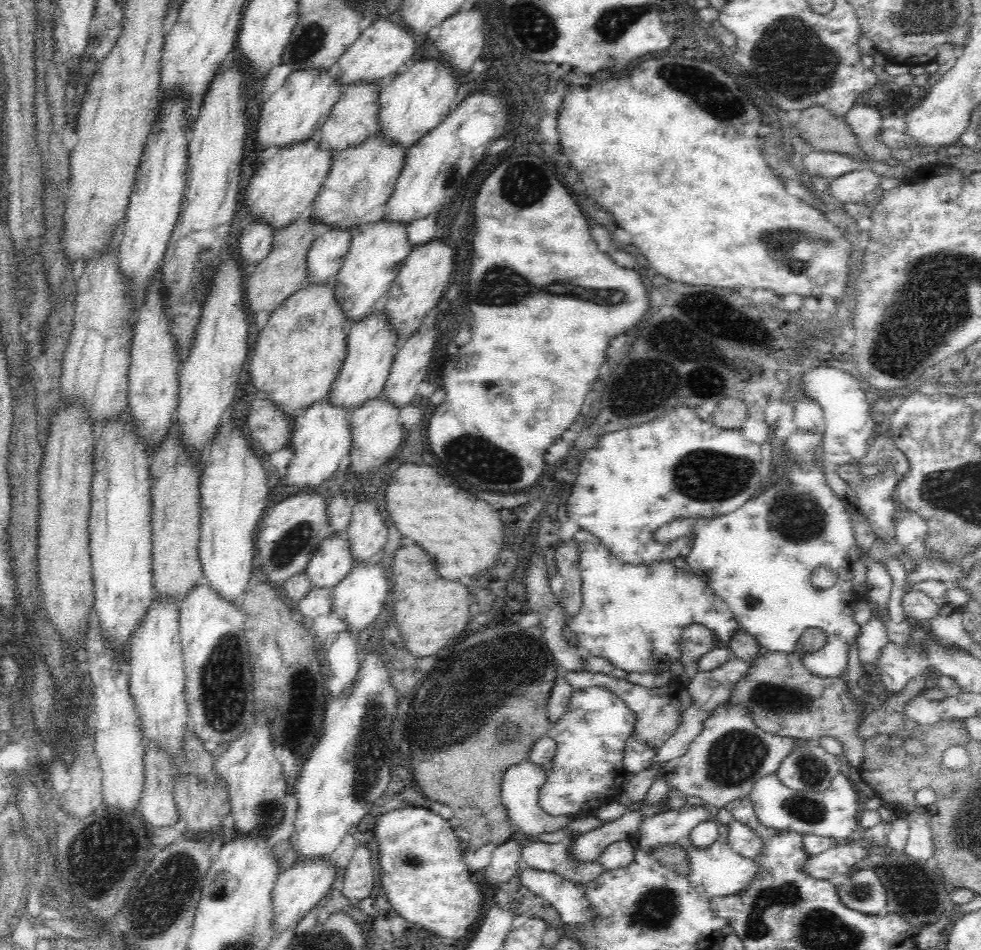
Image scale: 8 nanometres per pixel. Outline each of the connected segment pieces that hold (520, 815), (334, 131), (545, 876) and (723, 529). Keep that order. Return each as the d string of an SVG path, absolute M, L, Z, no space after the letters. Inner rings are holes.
M524 759L518 764L509 766L501 778L501 801L507 810L507 818L513 832L524 831L526 833L542 833L554 832L558 828L566 826L569 821L576 819L583 815L594 815L595 810L601 806L600 799L590 802L586 810L582 810L580 814L574 816L562 816L556 818L546 814L538 804L539 792L545 781L545 772L541 766L538 766L527 759Z
M356 84L348 86L340 93L339 99L332 107L326 122L322 125L317 147L328 154L340 154L348 148L360 146L368 138L377 134L377 98L380 87L377 84Z
M520 868L520 885L534 896L544 899L558 912L565 927L591 917L582 888L560 878L555 872Z
M796 429L796 431L791 433L784 441L784 443L786 443L786 449L788 449L788 456L790 456L784 470L780 472L780 475L773 477L773 479L763 484L762 494L758 494L756 500L748 500L740 510L736 510L736 512L732 512L732 514L718 516L718 518L696 518L696 520L678 520L678 522L674 520L670 522L670 524L660 528L660 530L656 532L655 538L661 542L674 542L674 540L686 537L688 534L690 534L690 536L695 534L694 547L686 557L687 564L690 566L691 571L694 575L698 575L707 582L707 585L716 593L716 596L719 596L729 606L736 622L739 624L739 628L745 630L752 638L755 638L756 642L758 642L758 646L764 646L764 648L768 650L768 653L796 653L796 644L802 636L802 633L806 632L806 629L822 629L822 632L825 634L825 643L818 650L815 650L814 654L800 654L802 664L808 672L820 678L840 678L842 674L847 671L850 646L857 642L857 638L861 633L861 626L859 623L856 623L854 610L852 610L852 605L856 604L860 598L854 594L854 587L851 581L851 566L857 559L859 547L855 542L855 532L850 522L849 511L846 510L845 503L826 486L826 477L823 476L822 467L819 466L817 454L823 444L823 440L823 432ZM818 568L826 568L836 575L837 579L834 586L821 589L813 585L811 576Z

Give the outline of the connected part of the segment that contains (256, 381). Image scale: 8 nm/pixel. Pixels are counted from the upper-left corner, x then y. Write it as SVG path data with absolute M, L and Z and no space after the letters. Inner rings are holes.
M332 282L322 286L312 284L298 290L286 302L282 302L282 306L269 316L265 327L255 336L255 345L248 364L248 374L254 390L268 395L264 396L265 400L274 403L276 411L280 411L284 417L298 418L330 394L330 389L345 359L347 333L348 326L345 324L343 312L337 299L333 297ZM302 316L312 316L312 325L307 329L298 326Z

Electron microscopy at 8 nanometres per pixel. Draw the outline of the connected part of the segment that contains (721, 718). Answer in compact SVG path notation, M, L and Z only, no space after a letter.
M727 703L724 706L718 706L710 714L708 722L704 722L704 730L690 743L688 750L682 756L666 763L653 780L663 778L669 790L677 792L689 802L698 802L704 807L720 810L738 798L749 798L758 779L776 773L782 762L786 760L786 756L794 752L795 744L795 738L782 737L760 730L754 724L749 710Z

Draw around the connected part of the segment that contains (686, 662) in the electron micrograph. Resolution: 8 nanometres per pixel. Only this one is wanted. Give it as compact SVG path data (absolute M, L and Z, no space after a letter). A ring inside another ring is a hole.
M701 625L687 626L682 634L680 641L680 656L682 669L677 675L681 684L687 685L689 678L698 671L696 661L710 650L716 648L715 636L710 629Z

